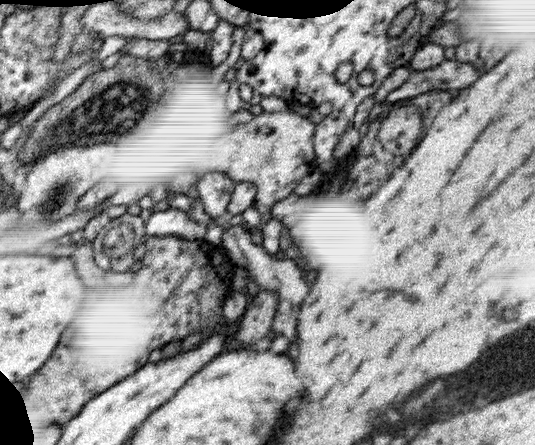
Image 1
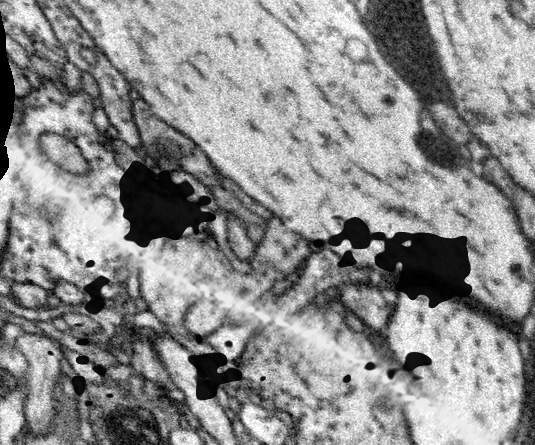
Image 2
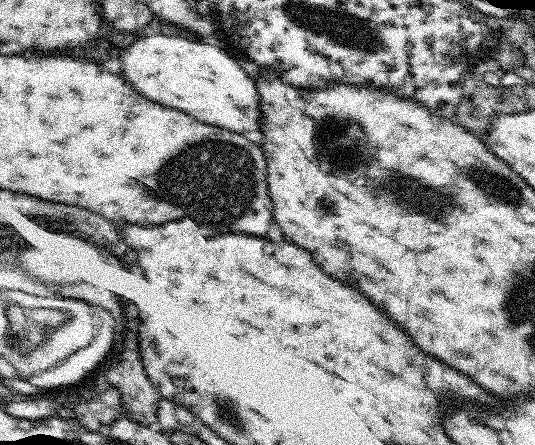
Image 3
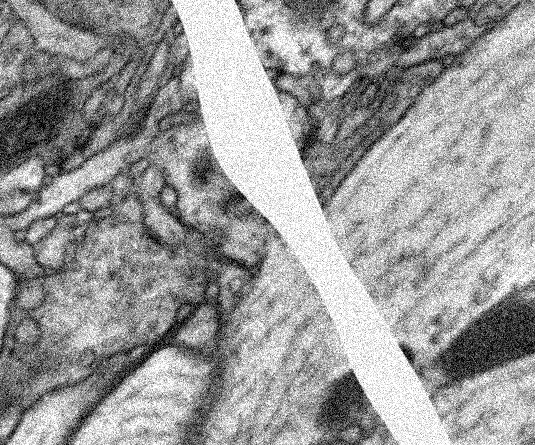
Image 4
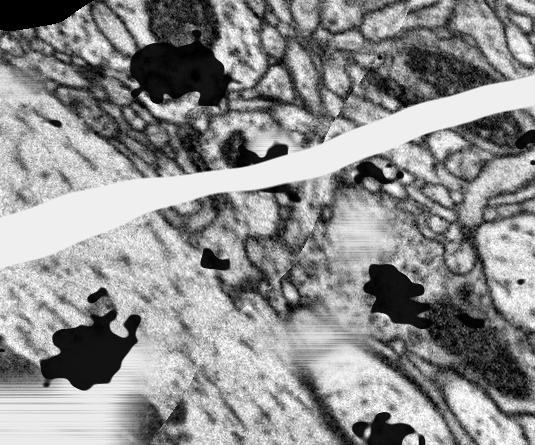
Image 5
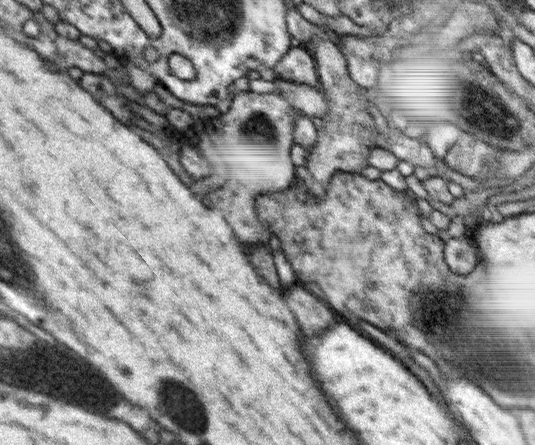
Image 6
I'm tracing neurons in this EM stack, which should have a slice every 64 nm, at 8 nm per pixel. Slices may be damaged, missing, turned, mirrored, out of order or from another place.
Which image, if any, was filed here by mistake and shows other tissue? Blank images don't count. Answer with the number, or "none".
3

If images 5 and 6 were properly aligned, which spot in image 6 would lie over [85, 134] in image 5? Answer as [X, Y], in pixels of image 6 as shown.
[112, 127]

